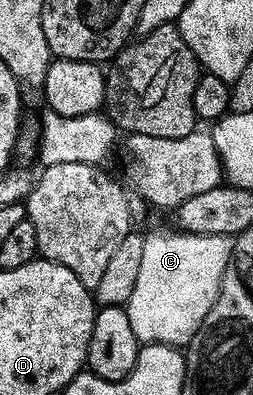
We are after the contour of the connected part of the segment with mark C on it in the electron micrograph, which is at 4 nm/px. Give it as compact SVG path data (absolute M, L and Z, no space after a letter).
M183 232L144 234L142 265L126 307L130 328L141 344L187 347L210 312L232 254L230 236L202 236Z

